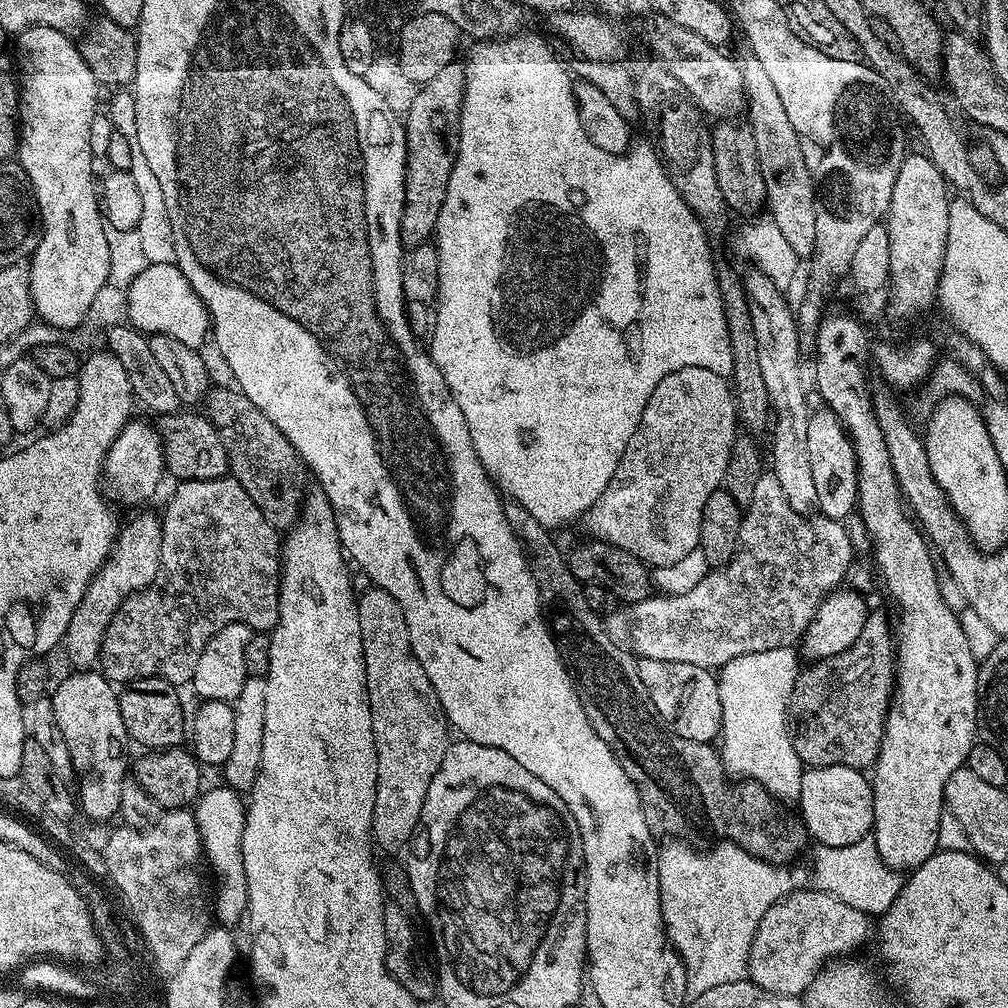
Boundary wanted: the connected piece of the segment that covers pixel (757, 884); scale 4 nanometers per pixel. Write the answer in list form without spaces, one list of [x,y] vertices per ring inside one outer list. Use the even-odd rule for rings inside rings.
[[[871,835],[864,836],[858,842],[841,848],[813,847],[812,880],[808,880],[808,872],[797,866],[771,864],[750,855],[745,848],[731,842],[716,842],[709,852],[699,852],[691,848],[691,843],[675,838],[659,849],[658,886],[660,887],[660,909],[664,919],[664,929],[672,948],[682,958],[684,969],[688,972],[688,996],[701,996],[706,990],[714,990],[714,986],[722,986],[726,982],[738,982],[748,976],[748,955],[754,942],[754,934],[758,930],[758,922],[778,901],[792,892],[799,892],[811,884],[817,892],[829,892],[846,906],[869,912],[872,908],[881,908],[884,913],[890,910],[894,898],[898,898],[902,883],[901,873],[895,872],[886,862],[882,862],[882,854],[878,854],[878,846]]]

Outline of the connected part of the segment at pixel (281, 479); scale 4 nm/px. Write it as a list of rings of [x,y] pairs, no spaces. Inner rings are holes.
[[[213,387],[206,397],[206,415],[221,434],[228,455],[228,472],[254,498],[266,518],[278,530],[291,529],[300,518],[302,505],[309,487],[306,464],[288,441],[286,434],[246,398],[246,394],[235,387]]]

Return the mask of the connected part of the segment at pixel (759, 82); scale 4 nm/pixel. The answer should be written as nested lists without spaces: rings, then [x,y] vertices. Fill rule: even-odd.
[[[739,39],[732,57],[742,77],[748,126],[755,142],[755,152],[758,154],[759,169],[762,170],[763,181],[766,184],[768,211],[770,218],[778,226],[782,236],[794,250],[797,259],[811,259],[815,255],[815,219],[819,208],[814,190],[814,182],[804,156],[802,138],[790,124],[783,109],[782,100],[774,87],[774,82],[767,75],[762,62],[754,54],[748,40]]]

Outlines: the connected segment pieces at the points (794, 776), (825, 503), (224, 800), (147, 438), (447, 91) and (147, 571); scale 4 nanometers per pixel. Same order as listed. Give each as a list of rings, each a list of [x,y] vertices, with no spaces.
[[[790,647],[739,656],[726,662],[718,672],[720,701],[722,702],[718,751],[724,770],[729,777],[756,781],[780,802],[784,802],[787,796],[795,797],[799,793],[806,768],[806,765],[798,758],[794,736],[790,731],[792,691],[801,671],[801,657],[795,647]]]
[[[813,411],[809,415],[810,431],[806,446],[810,450],[810,470],[814,474],[816,508],[819,515],[829,516],[832,520],[847,521],[848,511],[858,504],[856,495],[856,455],[848,440],[848,433],[841,426],[833,412]]]
[[[221,786],[222,788],[212,788],[203,793],[197,799],[194,805],[194,815],[196,825],[200,831],[200,841],[204,847],[204,856],[206,862],[212,866],[212,872],[216,875],[216,880],[220,885],[216,888],[216,896],[214,892],[214,916],[221,925],[236,926],[241,923],[242,917],[248,911],[248,887],[246,886],[246,866],[243,862],[243,834],[246,826],[246,800],[240,792],[229,786]]]
[[[133,418],[118,434],[118,438],[110,446],[110,450],[104,459],[102,473],[102,488],[109,501],[120,504],[144,504],[160,488],[160,479],[166,476],[164,463],[164,443],[157,425],[147,424],[144,420]]]
[[[453,62],[415,91],[416,97],[409,102],[408,113],[402,116],[408,143],[404,209],[400,219],[400,237],[405,246],[426,244],[433,239],[438,214],[442,214],[442,202],[446,202],[446,186],[450,186],[450,172],[454,170],[456,151],[460,145],[464,64]]]
[[[144,512],[133,518],[132,522],[117,535],[111,556],[105,560],[98,574],[90,582],[82,602],[74,610],[68,629],[62,641],[62,649],[76,670],[92,670],[97,667],[102,655],[104,635],[125,600],[136,592],[157,583],[160,574],[160,551],[162,550],[162,520],[159,515]]]

